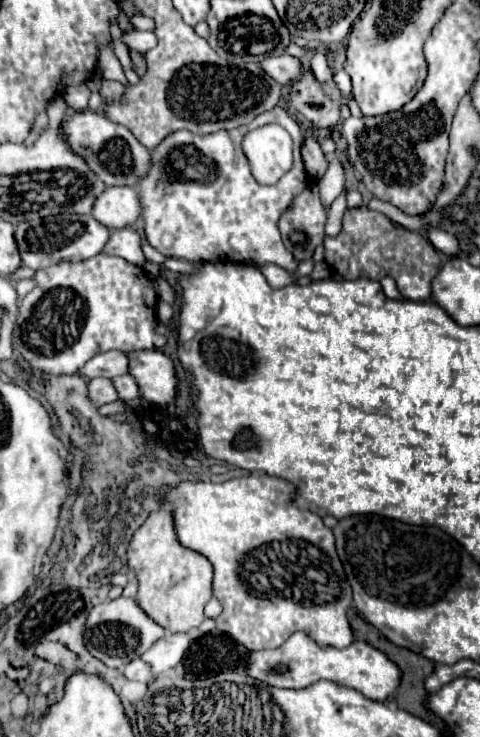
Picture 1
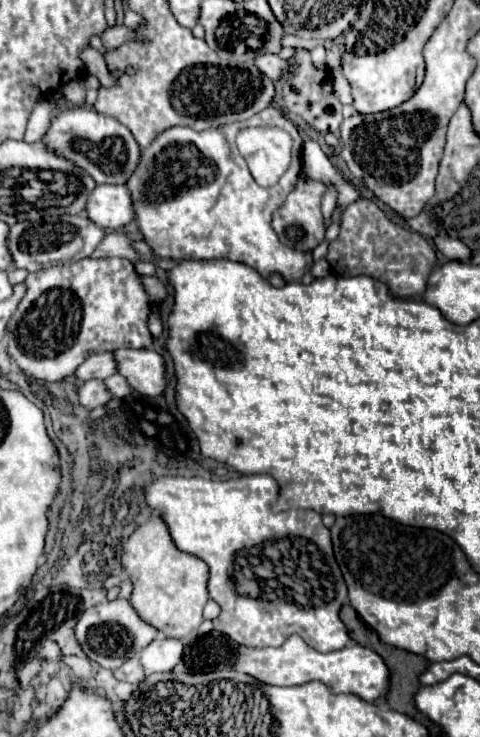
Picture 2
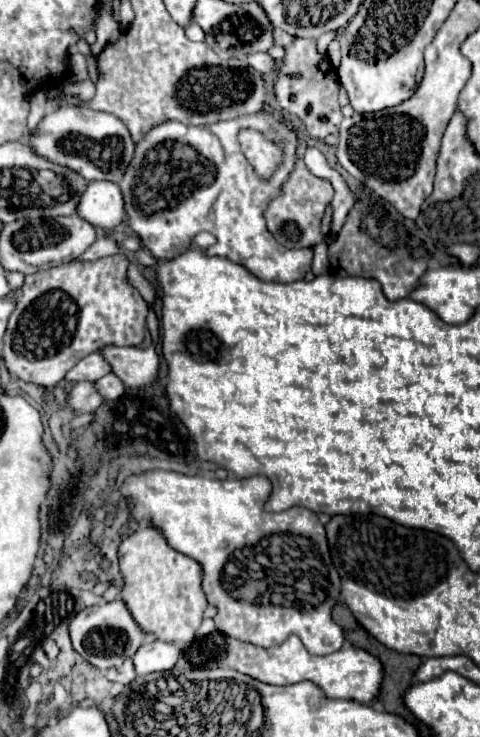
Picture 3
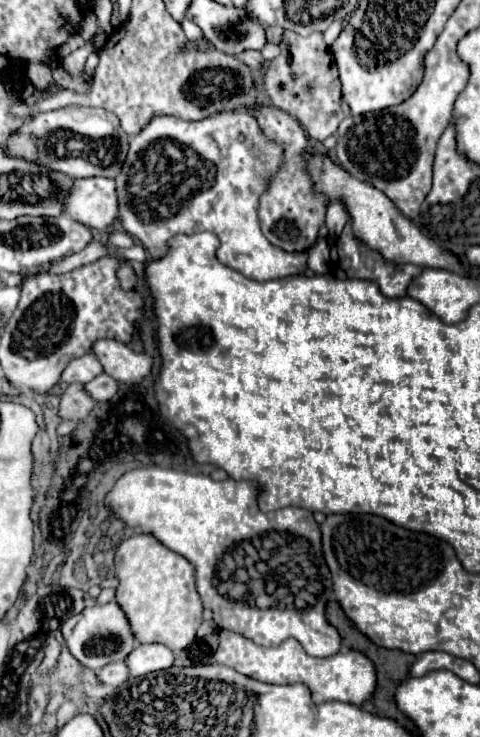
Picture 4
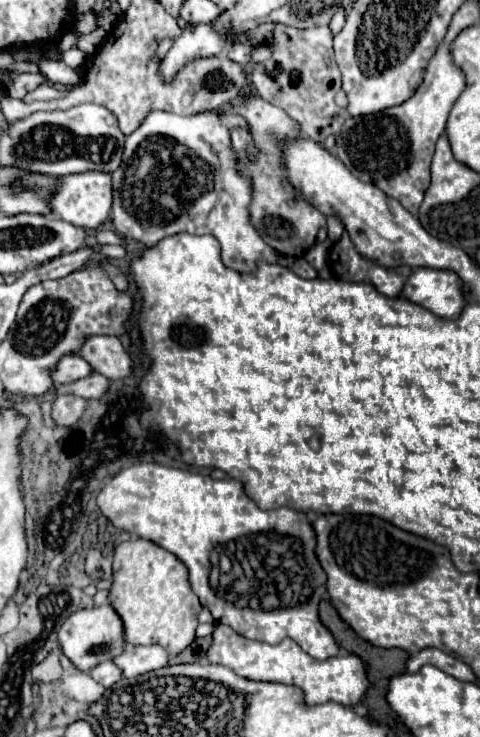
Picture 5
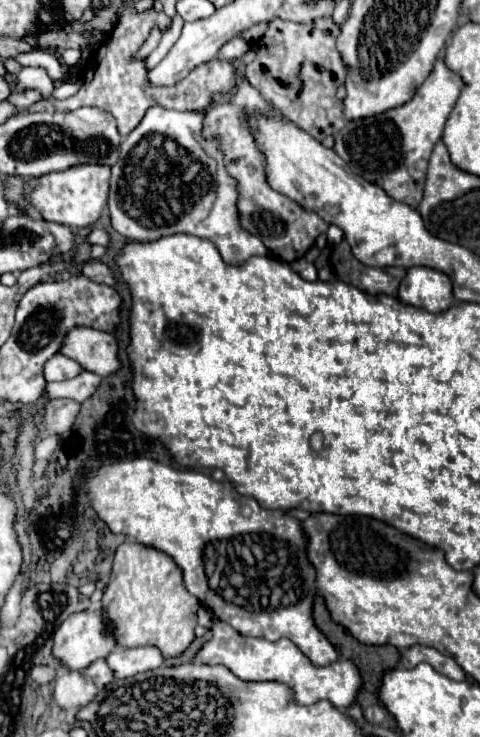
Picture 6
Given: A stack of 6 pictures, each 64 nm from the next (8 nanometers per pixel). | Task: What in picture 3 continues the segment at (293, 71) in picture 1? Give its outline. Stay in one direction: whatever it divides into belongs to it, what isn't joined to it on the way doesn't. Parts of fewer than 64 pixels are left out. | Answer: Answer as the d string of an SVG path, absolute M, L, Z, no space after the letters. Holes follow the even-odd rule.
M256 52L256 54L248 56L246 60L248 60L248 64L250 64L252 68L256 68L260 74L270 74L270 72L274 70L274 60L272 60L268 54Z

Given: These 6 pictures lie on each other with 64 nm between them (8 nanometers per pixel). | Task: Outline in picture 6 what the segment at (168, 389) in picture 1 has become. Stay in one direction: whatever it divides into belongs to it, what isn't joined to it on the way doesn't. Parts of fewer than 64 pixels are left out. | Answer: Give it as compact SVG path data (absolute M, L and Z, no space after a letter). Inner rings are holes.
M88 326L72 328L62 342L60 354L76 360L84 370L110 376L120 368L118 344L112 334Z

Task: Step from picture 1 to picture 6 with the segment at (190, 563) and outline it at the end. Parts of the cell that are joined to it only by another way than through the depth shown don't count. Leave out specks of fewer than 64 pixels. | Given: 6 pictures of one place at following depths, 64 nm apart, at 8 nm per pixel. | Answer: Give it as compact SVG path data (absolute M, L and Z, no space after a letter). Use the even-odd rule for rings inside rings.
M126 540L116 548L110 582L104 588L102 610L106 626L112 626L118 646L156 646L164 658L180 656L195 639L196 610L200 602L182 582L182 572L160 550Z

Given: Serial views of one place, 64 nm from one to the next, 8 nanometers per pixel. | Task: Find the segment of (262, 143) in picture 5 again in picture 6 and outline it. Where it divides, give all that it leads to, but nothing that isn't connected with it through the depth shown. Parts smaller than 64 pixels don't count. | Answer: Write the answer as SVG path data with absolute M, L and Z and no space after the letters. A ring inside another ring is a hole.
M242 78L236 84L232 104L214 104L204 112L202 136L206 140L218 142L220 152L224 154L224 166L226 166L228 174L238 182L238 204L236 206L238 206L238 214L240 214L240 226L246 232L250 232L252 236L270 238L270 240L262 240L266 244L270 256L280 262L290 264L290 262L302 258L312 248L312 244L316 242L320 232L328 230L328 224L324 220L320 220L318 214L306 212L294 200L274 192L268 186L266 176L264 176L264 158L258 152L258 148L254 144L254 136L244 122L244 114L254 112L254 110L274 114L274 110L262 100L262 96L248 84L248 80Z

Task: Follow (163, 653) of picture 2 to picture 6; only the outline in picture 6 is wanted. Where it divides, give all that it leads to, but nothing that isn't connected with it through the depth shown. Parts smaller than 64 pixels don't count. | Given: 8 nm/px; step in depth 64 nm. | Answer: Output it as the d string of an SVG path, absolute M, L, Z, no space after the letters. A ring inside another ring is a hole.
M140 646L140 648L114 648L108 654L106 662L112 668L114 678L128 678L158 668L164 662L164 658L158 648Z

